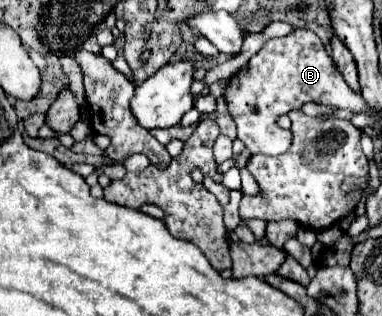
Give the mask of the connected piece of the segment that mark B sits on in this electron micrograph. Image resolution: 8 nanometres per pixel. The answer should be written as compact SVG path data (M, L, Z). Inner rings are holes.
M295 28L283 38L267 40L249 64L229 80L223 98L231 118L237 124L237 138L245 144L245 148L249 148L251 154L267 156L283 154L291 146L292 133L277 128L277 118L289 114L291 110L299 110L307 102L347 108L355 114L365 108L363 96L355 94L347 86L319 36L305 28Z

